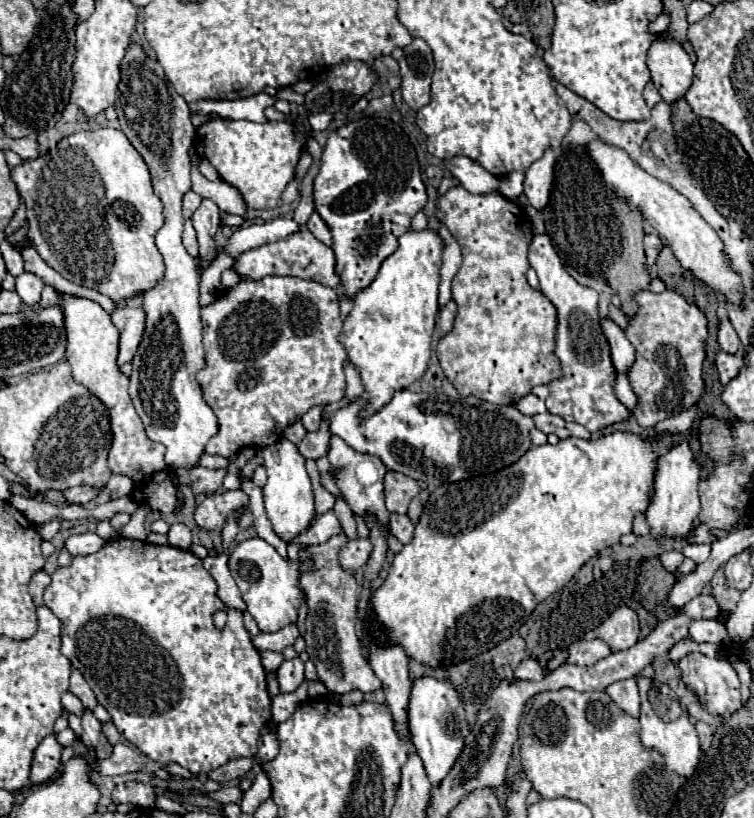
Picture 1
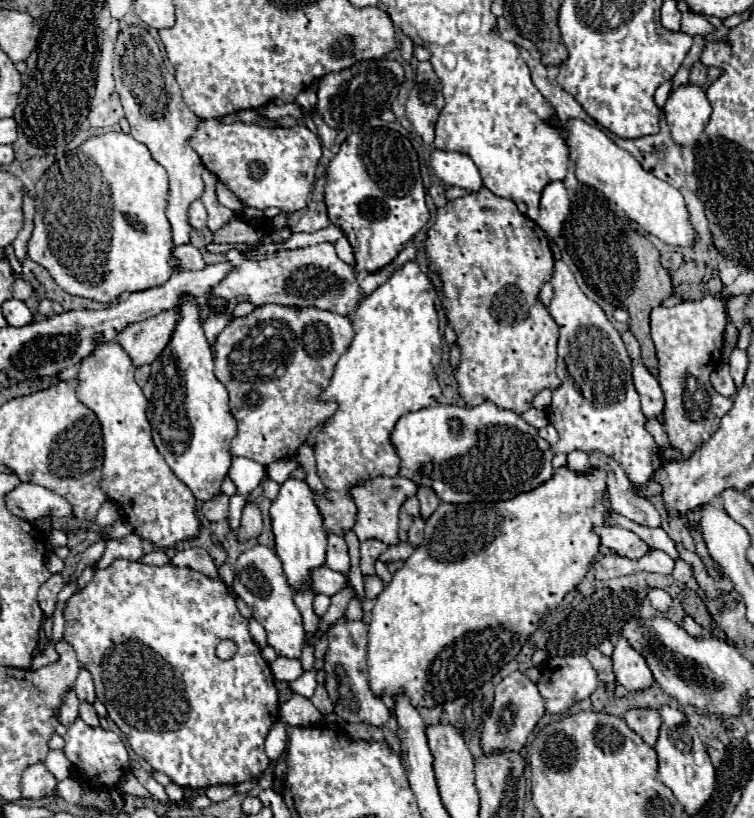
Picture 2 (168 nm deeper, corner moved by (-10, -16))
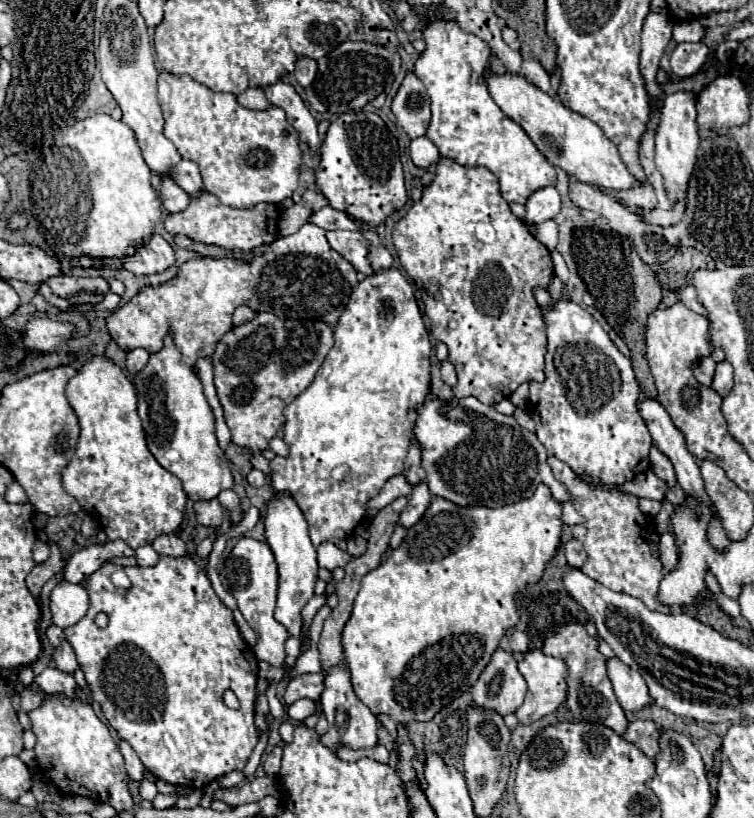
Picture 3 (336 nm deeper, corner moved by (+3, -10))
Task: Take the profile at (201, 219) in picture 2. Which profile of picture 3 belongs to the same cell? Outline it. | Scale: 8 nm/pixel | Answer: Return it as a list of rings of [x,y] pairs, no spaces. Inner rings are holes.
[[[171,176],[161,178],[159,194],[161,194],[163,206],[169,212],[181,212],[181,210],[185,210],[185,206],[189,206],[189,194],[181,186],[177,186]]]

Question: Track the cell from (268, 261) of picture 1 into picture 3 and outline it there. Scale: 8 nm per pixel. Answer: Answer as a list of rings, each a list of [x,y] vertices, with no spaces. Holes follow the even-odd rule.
[[[307,222],[295,234],[279,236],[267,248],[267,252],[255,256],[251,262],[233,260],[233,258],[221,258],[221,260],[199,258],[181,264],[175,278],[157,286],[141,288],[125,306],[117,308],[107,318],[107,330],[123,350],[145,348],[149,352],[159,352],[163,346],[163,338],[171,336],[177,350],[183,354],[185,364],[197,370],[197,360],[199,358],[211,360],[213,350],[221,340],[221,336],[233,328],[231,318],[237,306],[249,306],[253,312],[269,312],[279,318],[321,320],[329,326],[335,326],[357,282],[359,282],[357,270],[339,252],[335,252],[329,246],[325,238],[325,230]]]

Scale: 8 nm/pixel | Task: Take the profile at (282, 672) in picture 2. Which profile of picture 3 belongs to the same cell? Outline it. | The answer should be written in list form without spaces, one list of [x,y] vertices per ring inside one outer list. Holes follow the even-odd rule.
[[[281,494],[281,498],[271,498],[271,502],[267,504],[265,534],[267,534],[267,544],[271,546],[279,566],[279,594],[277,594],[275,620],[283,624],[289,632],[285,650],[287,650],[287,666],[293,666],[301,652],[301,626],[303,626],[301,610],[313,596],[317,582],[317,554],[315,554],[315,546],[309,540],[307,522],[301,510],[297,510],[293,498],[289,498],[289,494]]]

